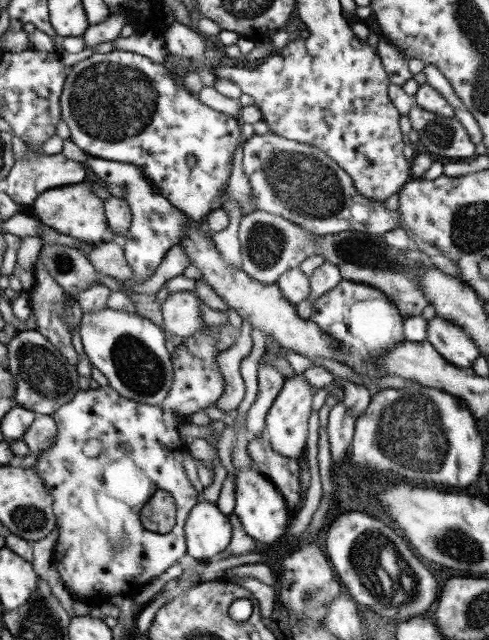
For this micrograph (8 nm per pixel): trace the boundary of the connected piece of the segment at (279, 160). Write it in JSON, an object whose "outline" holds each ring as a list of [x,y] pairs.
{"outline":[[[268,131],[266,134],[253,134],[243,139],[241,147],[241,168],[254,195],[255,208],[304,228],[307,232],[317,235],[333,234],[343,231],[357,231],[371,235],[383,235],[393,230],[398,224],[397,211],[385,209],[383,202],[361,196],[352,185],[350,176],[339,165],[331,160],[322,150],[308,144],[285,140]]]}

